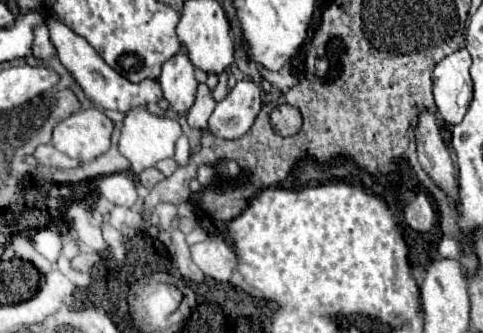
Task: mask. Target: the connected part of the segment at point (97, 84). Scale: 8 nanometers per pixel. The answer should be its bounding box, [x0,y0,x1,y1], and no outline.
[46,17,164,113]

